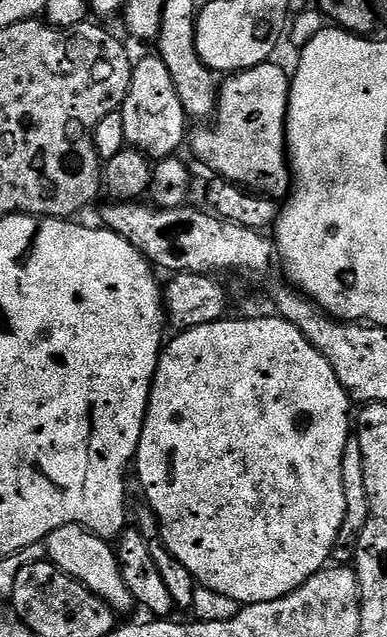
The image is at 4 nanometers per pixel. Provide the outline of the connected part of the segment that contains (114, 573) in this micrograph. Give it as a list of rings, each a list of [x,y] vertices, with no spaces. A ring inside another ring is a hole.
[[[70,523],[64,527],[58,527],[45,540],[47,546],[47,559],[56,563],[62,571],[69,573],[81,585],[93,589],[97,597],[101,597],[116,613],[136,610],[137,604],[129,585],[123,576],[123,570],[119,564],[116,548],[108,540],[96,535],[87,527],[76,523]]]

